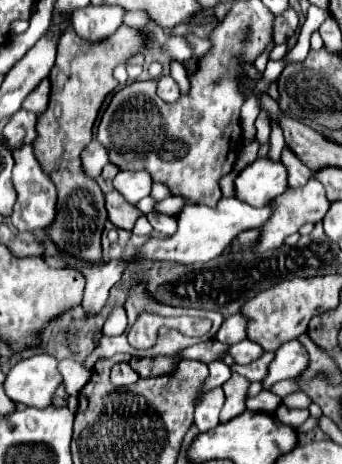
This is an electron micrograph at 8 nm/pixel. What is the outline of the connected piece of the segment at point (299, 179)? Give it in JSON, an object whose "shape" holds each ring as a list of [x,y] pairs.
{"shape":[[[287,147],[283,149],[281,161],[287,165],[289,169],[289,179],[291,179],[291,187],[303,187],[309,179],[311,179],[311,171],[307,171],[307,167],[303,167],[303,163],[299,163],[299,159],[295,159],[295,155],[291,155],[291,151],[287,151]]]}

